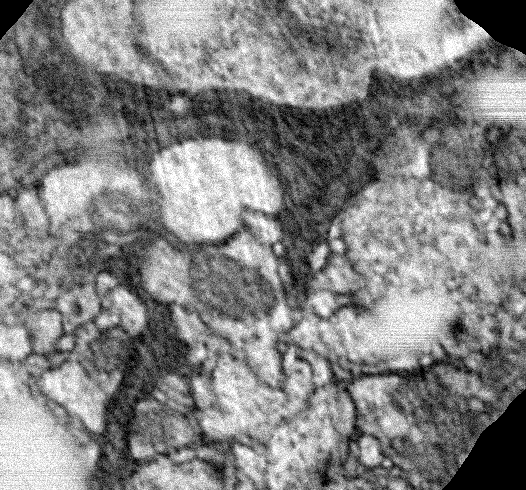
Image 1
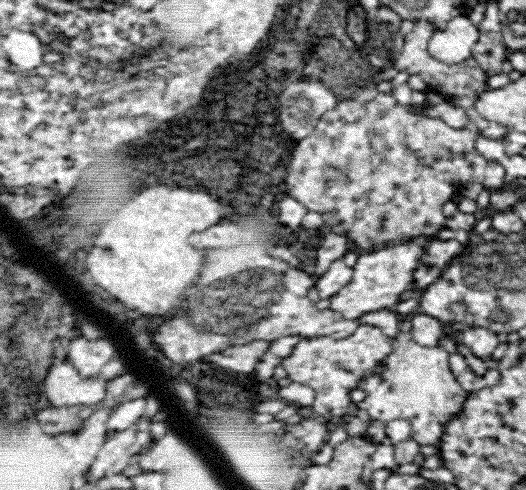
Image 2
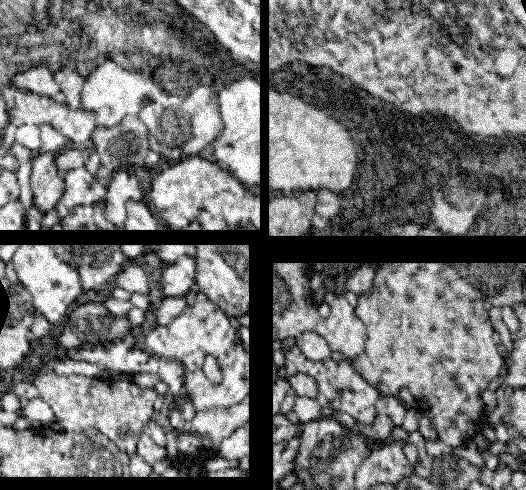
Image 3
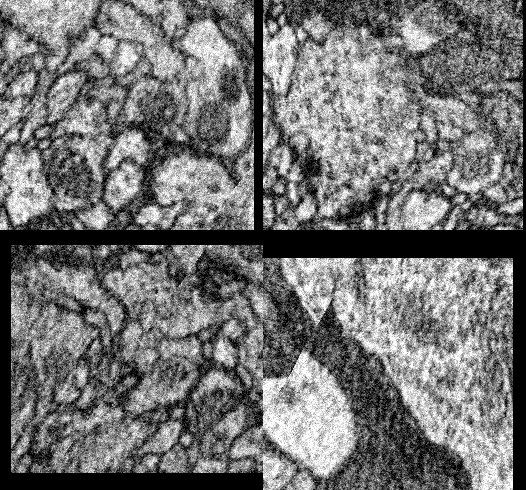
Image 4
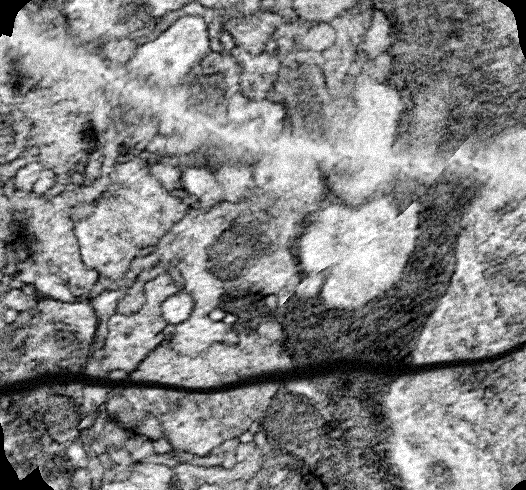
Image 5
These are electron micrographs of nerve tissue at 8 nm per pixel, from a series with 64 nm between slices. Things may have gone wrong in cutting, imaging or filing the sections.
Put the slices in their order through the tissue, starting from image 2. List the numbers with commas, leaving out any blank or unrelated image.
2, 1, 5, 3, 4

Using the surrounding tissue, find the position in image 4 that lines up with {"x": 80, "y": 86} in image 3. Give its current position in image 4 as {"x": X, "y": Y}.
{"x": 179, "y": 23}

